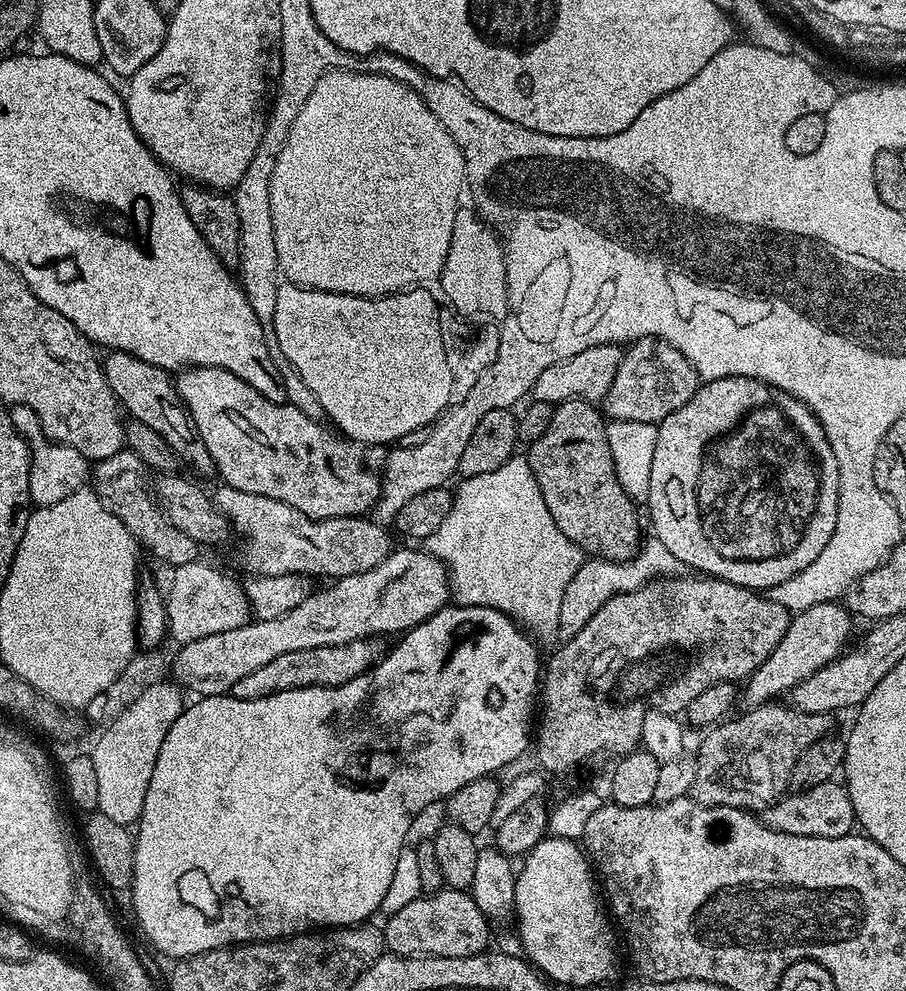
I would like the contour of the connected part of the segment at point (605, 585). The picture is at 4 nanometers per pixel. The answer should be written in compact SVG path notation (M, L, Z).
M655 536L645 537L635 555L624 561L591 557L580 564L578 573L570 578L569 585L562 592L561 613L558 614L557 639L566 641L578 634L586 622L602 608L610 598L619 593L630 593L654 579L683 578L689 575L690 569L679 561L662 540Z

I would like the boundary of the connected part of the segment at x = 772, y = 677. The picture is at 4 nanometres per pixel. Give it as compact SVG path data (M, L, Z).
M840 602L810 606L810 610L795 613L791 617L785 637L778 642L770 656L749 674L739 689L736 708L741 713L752 712L786 694L798 682L802 682L802 678L810 678L816 670L822 670L824 666L834 662L849 647L852 620L853 613Z

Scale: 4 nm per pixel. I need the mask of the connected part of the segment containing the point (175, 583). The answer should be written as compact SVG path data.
M197 562L177 564L171 569L172 581L166 588L168 611L167 635L176 639L177 645L189 644L198 638L218 634L222 630L234 630L249 623L250 609L243 587L223 576L216 568Z

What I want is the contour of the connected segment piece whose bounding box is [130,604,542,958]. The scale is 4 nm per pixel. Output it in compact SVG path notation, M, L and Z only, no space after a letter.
M445 606L438 609L429 619L422 621L418 626L408 629L399 637L400 640L392 649L388 656L381 655L376 663L364 672L359 672L354 678L350 678L348 684L339 684L330 690L322 688L310 688L307 690L293 690L290 692L279 692L270 694L262 698L253 700L243 700L231 694L222 696L200 696L199 698L185 707L184 712L170 726L170 734L166 734L166 742L162 742L162 750L158 754L158 762L154 762L154 775L150 777L150 790L146 790L146 806L142 810L138 827L134 832L134 874L132 875L132 912L136 915L136 920L140 923L140 928L144 931L144 936L161 952L164 956L171 958L183 958L186 956L201 956L203 952L209 952L215 948L227 948L233 944L246 944L257 940L279 940L286 936L298 936L301 932L313 930L327 930L330 928L347 928L349 924L365 923L372 915L380 912L382 898L386 898L386 889L394 878L394 866L398 863L398 854L406 847L404 840L408 836L408 831L412 828L412 819L423 810L427 804L432 804L439 796L439 801L445 801L454 790L466 786L483 776L500 774L507 764L512 764L516 756L524 752L524 732L531 733L534 728L534 693L542 680L542 656L535 648L537 641L531 635L521 631L521 627L516 621L509 618L493 608L483 608L482 606Z

